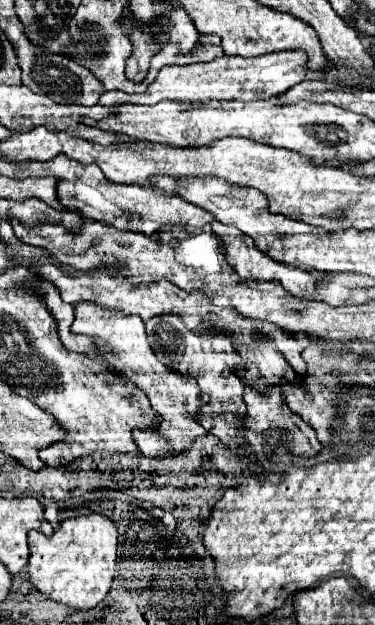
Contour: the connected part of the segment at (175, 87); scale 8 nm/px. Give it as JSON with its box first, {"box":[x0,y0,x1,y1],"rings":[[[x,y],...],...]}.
{"box":[100,51,322,105],"rings":[[[278,51],[260,57],[238,57],[224,55],[210,63],[194,63],[194,65],[168,65],[158,77],[148,85],[144,93],[128,95],[124,91],[104,91],[100,95],[100,105],[156,105],[164,99],[176,101],[208,101],[208,99],[238,99],[238,101],[254,101],[254,99],[270,99],[272,95],[286,93],[290,87],[302,83],[304,79],[322,79],[320,71],[312,73],[306,69],[306,55],[302,51]]]}

